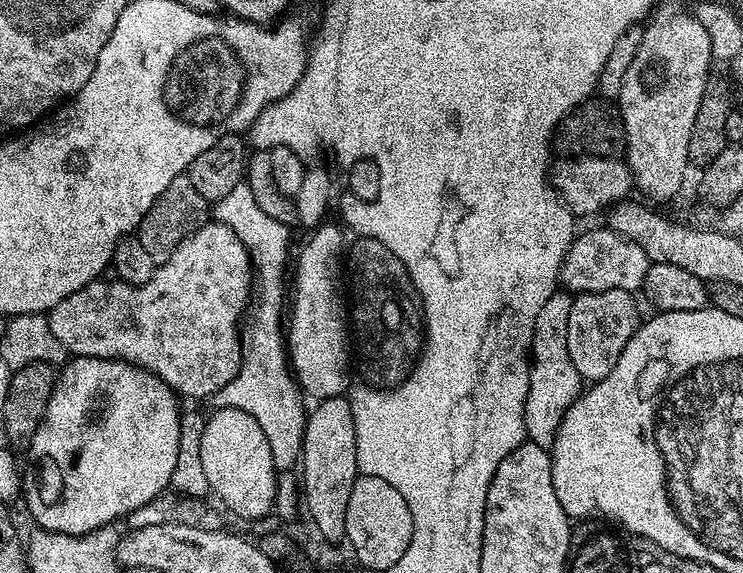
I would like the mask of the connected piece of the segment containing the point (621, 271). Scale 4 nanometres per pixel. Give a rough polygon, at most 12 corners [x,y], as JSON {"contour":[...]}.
{"contour":[[581,231],[560,267],[572,294],[643,289],[642,246]]}

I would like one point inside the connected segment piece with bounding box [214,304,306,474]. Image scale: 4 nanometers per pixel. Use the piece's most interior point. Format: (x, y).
(265, 386)

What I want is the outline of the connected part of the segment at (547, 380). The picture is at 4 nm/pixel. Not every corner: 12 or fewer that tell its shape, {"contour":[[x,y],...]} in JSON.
{"contour":[[558,290],[534,318],[526,437],[551,449],[582,391]]}

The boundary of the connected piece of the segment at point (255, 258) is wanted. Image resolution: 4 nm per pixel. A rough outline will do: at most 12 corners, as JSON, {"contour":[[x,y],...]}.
{"contour":[[247,182],[215,201],[214,220],[248,247],[258,288],[282,291],[289,225]]}

